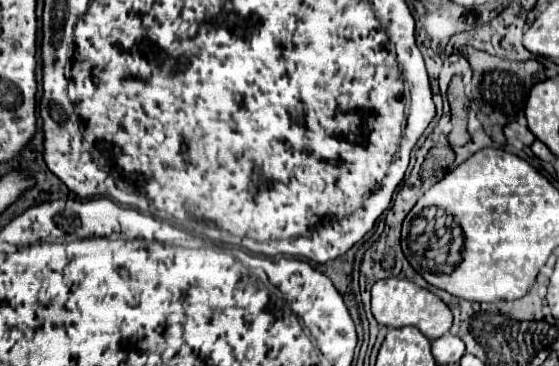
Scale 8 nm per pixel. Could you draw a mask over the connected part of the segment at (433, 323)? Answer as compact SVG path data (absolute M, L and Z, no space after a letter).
M384 278L372 286L372 316L382 326L392 326L392 328L416 326L430 342L444 336L452 326L452 312L436 294L416 286L410 280L398 280L398 278Z

